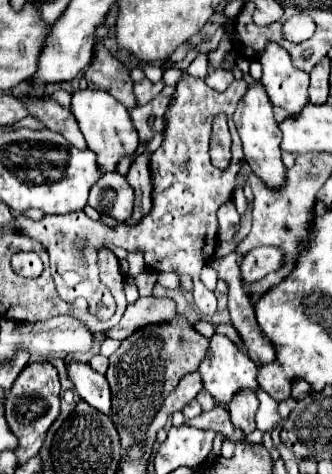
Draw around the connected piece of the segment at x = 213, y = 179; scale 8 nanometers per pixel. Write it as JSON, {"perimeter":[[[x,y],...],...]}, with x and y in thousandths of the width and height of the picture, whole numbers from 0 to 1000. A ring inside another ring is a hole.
{"perimeter":[[[548,146],[548,162],[530,175],[524,200],[512,205],[512,222],[500,234],[500,272],[494,272],[494,297],[488,306],[452,327],[452,361],[458,361],[458,437],[452,449],[440,449],[416,470],[386,475],[386,466],[361,466],[349,479],[313,475],[307,466],[283,466],[271,462],[253,445],[223,445],[223,449],[199,449],[199,454],[139,454],[127,466],[96,466],[84,458],[54,458],[48,462],[48,479],[60,479],[60,487],[84,487],[84,496],[120,504],[133,513],[133,521],[145,525],[151,546],[151,570],[169,597],[169,610],[181,618],[181,627],[199,639],[223,639],[229,631],[259,631],[265,635],[265,660],[277,660],[289,673],[319,677],[343,665],[343,635],[337,622],[325,618],[325,610],[295,593],[295,572],[289,572],[289,542],[295,530],[313,517],[343,517],[343,521],[367,521],[367,525],[392,525],[398,534],[428,534],[440,563],[464,568],[470,576],[482,572],[524,572],[536,580],[572,580],[584,589],[584,639],[590,648],[620,665],[645,665],[651,660],[651,622],[614,605],[614,597],[602,593],[602,572],[608,563],[639,546],[645,538],[645,521],[651,521],[651,483],[657,483],[657,466],[651,466],[651,445],[669,428],[681,428],[711,395],[711,365],[717,365],[717,340],[729,335],[729,310],[723,310],[723,285],[711,276],[711,264],[699,255],[699,238],[711,230],[711,217],[729,209],[741,192],[741,171],[735,167],[705,167],[699,179],[675,192],[657,196],[645,188],[633,188],[608,167],[572,162],[560,146]],[[657,238],[681,238],[687,255],[693,255],[693,281],[699,281],[699,340],[687,348],[687,357],[657,357],[639,348],[630,323],[630,297],[639,276],[639,251]]]}

